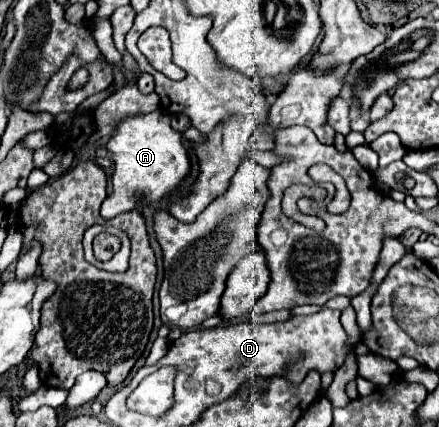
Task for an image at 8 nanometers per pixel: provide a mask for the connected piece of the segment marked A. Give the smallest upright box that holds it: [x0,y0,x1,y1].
[100,110,190,220]

